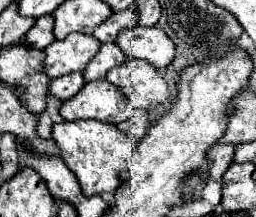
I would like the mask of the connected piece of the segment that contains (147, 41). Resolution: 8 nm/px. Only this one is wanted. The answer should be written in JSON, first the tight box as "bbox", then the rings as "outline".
{"bbox":[118,27,174,67],"outline":[[[130,27],[118,35],[118,45],[128,57],[138,57],[154,67],[168,67],[174,59],[172,39],[158,27]]]}

